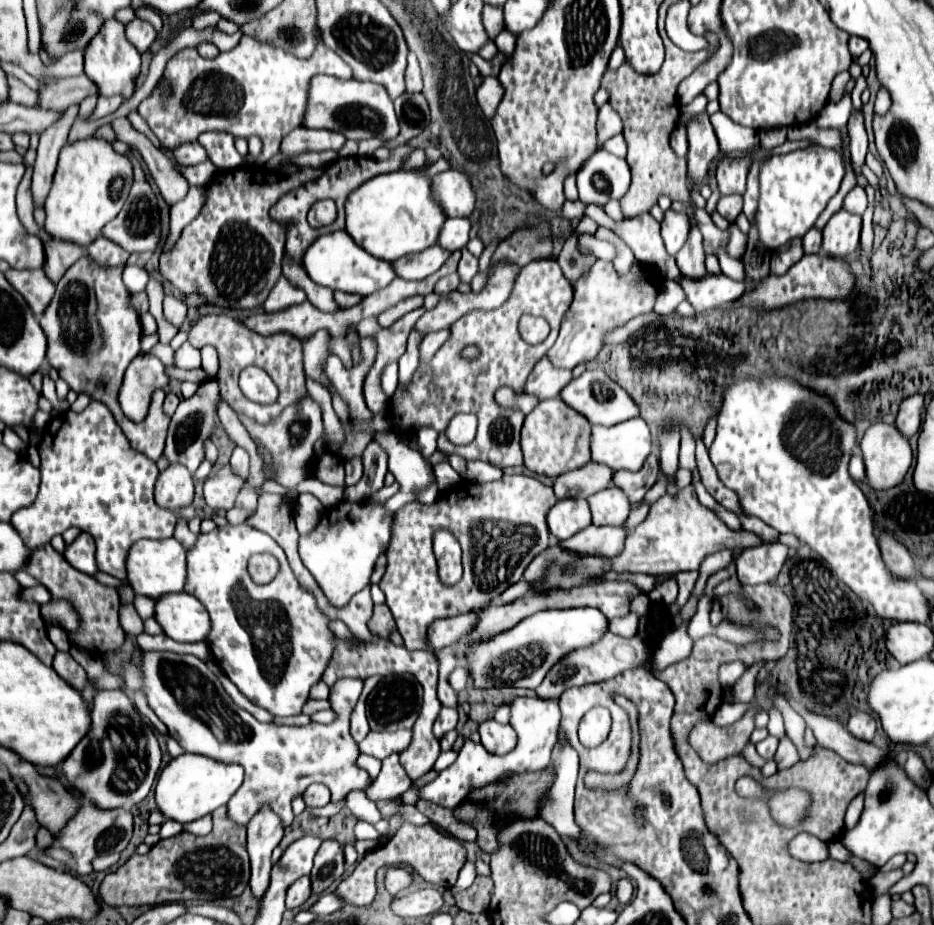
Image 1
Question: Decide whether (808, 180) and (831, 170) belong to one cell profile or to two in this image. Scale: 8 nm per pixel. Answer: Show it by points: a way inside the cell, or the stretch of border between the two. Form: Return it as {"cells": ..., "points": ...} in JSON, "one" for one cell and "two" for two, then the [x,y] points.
{"cells":"one","points":[[821,169]]}

